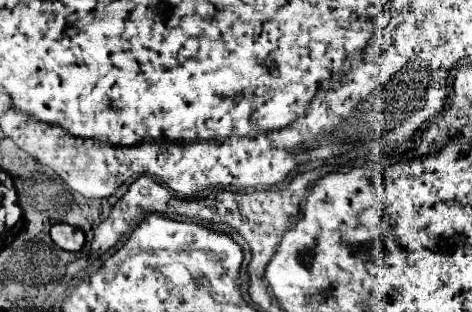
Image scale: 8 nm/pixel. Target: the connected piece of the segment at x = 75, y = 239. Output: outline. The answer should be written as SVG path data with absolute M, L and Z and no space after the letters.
M66 223L54 225L50 229L50 237L64 251L80 251L82 245L84 245L84 233L82 233L82 229L66 225Z

